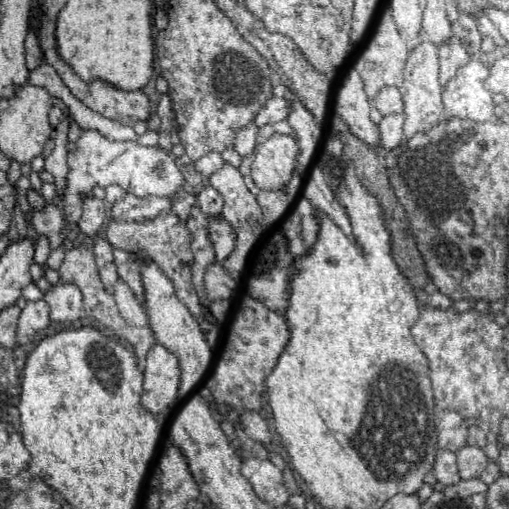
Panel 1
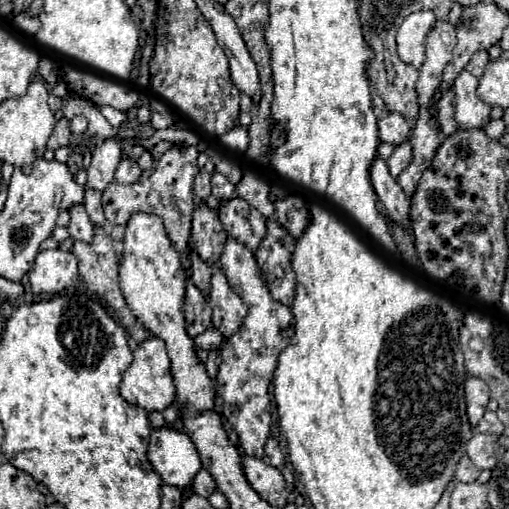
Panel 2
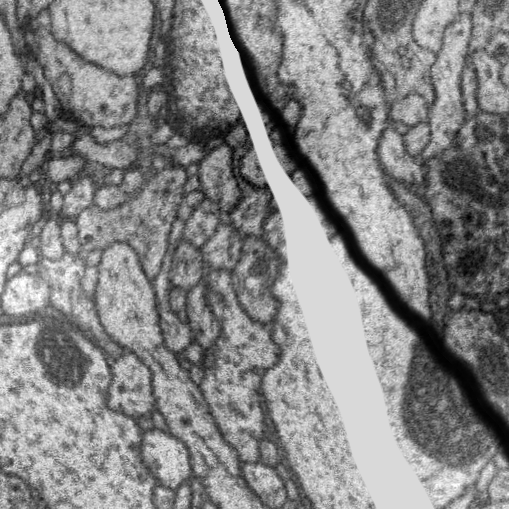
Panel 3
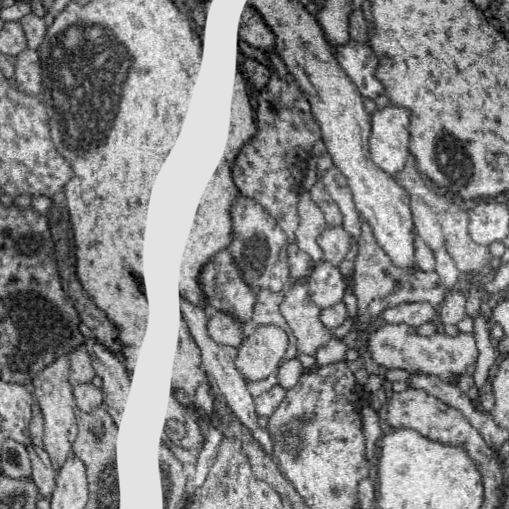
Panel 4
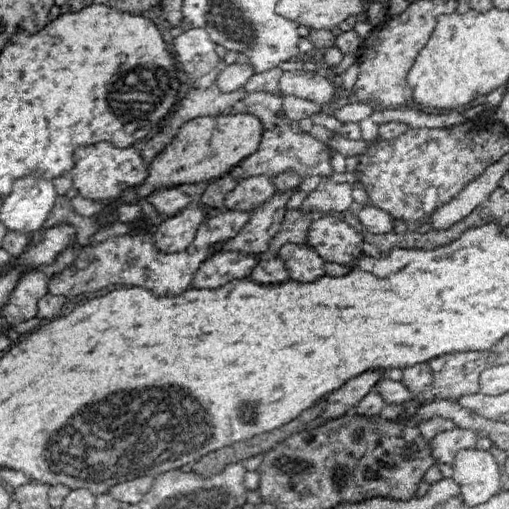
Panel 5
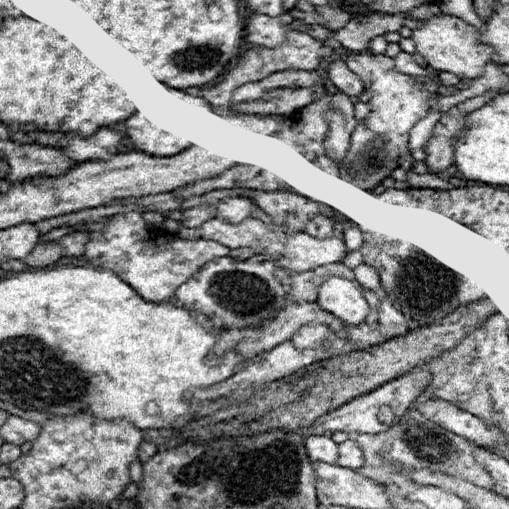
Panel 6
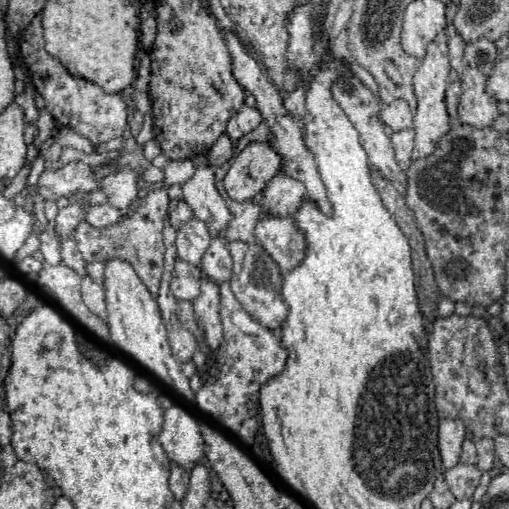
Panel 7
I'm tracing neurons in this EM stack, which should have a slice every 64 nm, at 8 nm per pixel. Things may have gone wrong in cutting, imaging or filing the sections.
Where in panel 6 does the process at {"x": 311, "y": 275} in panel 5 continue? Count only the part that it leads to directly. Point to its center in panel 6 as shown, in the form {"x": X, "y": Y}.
{"x": 309, "y": 337}

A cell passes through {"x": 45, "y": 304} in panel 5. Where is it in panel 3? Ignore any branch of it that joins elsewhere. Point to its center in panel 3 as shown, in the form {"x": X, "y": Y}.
{"x": 268, "y": 450}

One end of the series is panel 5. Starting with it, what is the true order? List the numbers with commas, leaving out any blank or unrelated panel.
5, 2, 3, 7, 4, 1, 6

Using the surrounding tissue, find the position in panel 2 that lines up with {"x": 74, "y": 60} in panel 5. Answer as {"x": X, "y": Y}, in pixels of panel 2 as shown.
{"x": 37, "y": 394}

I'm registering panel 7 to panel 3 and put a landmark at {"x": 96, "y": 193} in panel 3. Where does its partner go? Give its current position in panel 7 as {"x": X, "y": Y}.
{"x": 88, "y": 208}

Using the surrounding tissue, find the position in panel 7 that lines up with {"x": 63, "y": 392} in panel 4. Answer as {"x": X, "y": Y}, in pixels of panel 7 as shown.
{"x": 423, "y": 119}

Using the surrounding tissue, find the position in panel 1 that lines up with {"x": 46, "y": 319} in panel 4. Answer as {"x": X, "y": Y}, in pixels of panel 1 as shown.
{"x": 424, "y": 178}

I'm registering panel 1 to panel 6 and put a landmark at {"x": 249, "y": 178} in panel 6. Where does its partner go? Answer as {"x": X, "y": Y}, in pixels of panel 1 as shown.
{"x": 182, "y": 279}

